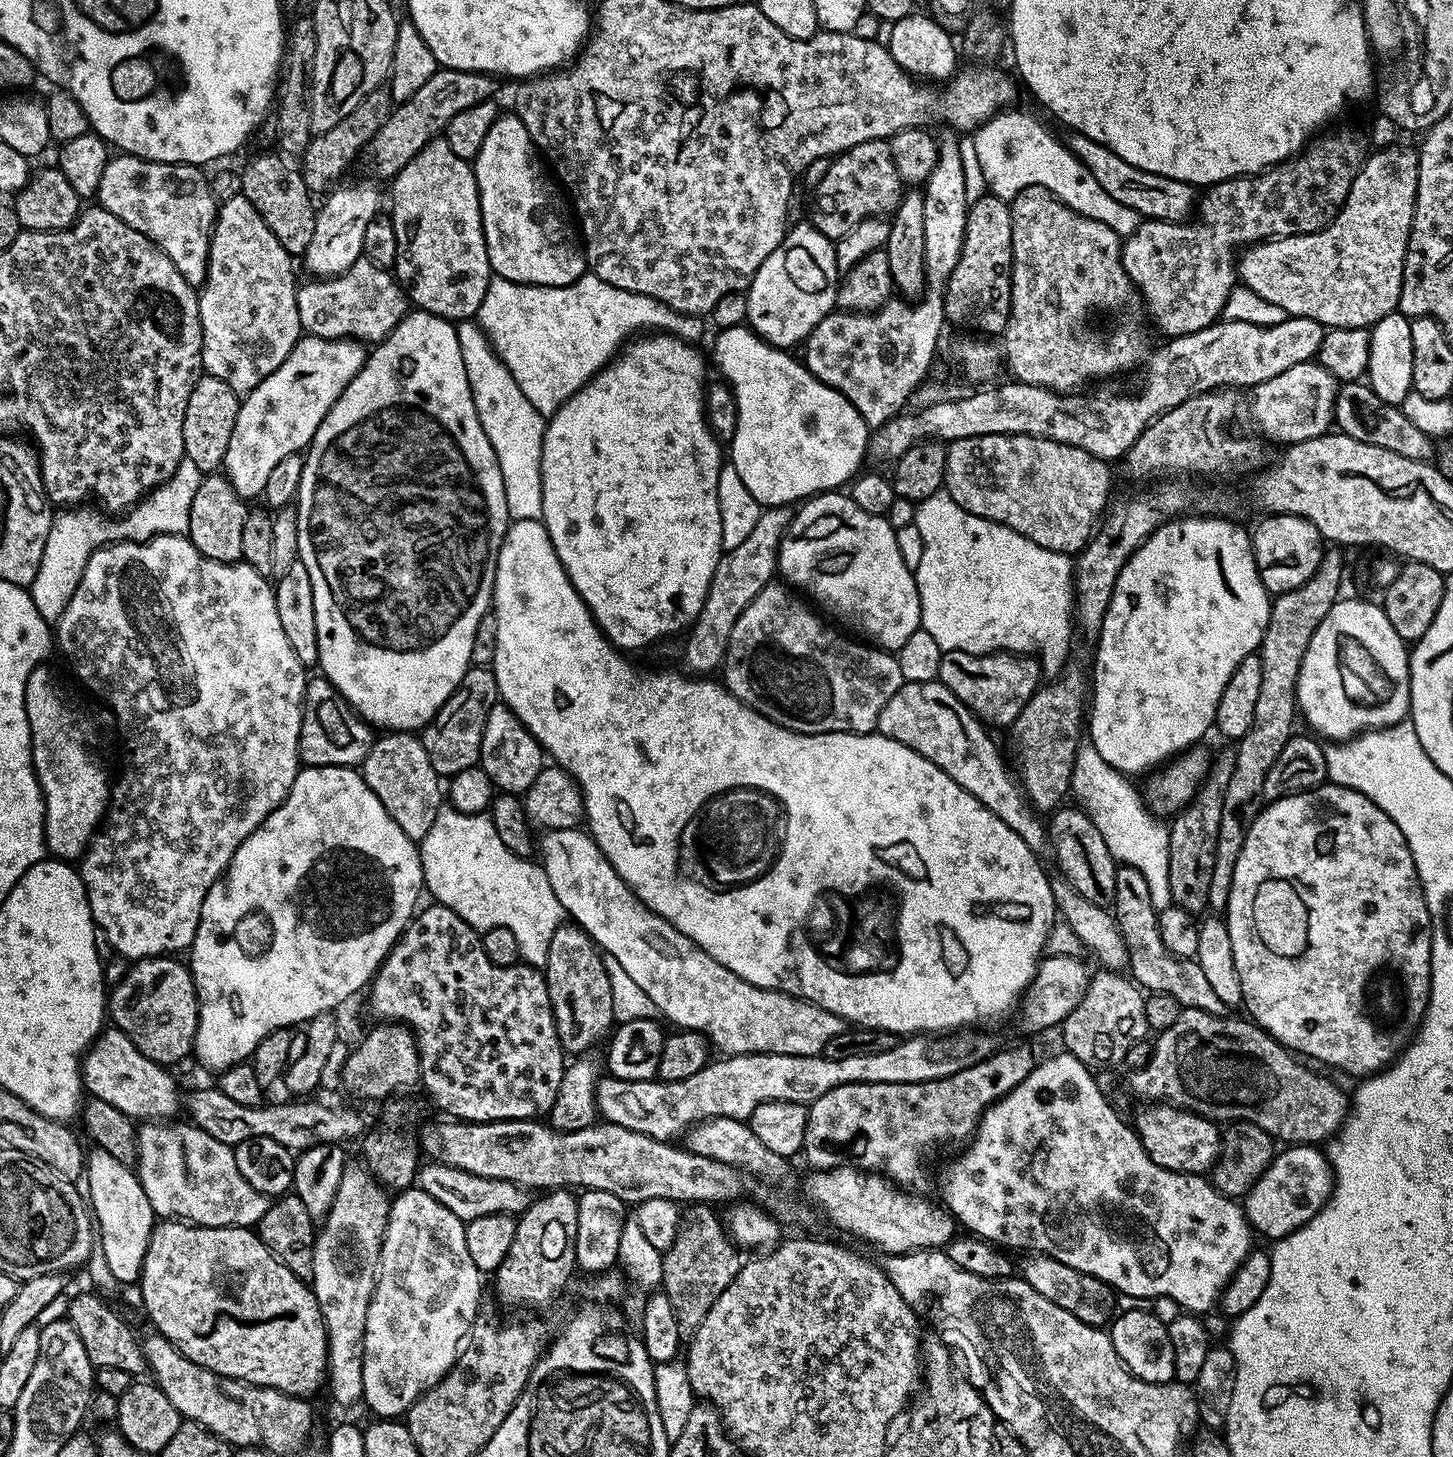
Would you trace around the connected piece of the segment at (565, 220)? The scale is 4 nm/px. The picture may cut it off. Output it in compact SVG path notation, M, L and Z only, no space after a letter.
M497 115L494 126L490 126L490 134L486 134L486 142L482 142L482 150L474 161L488 257L492 263L493 273L507 280L513 280L519 284L541 284L551 288L566 286L585 275L584 249L577 225L570 215L565 193L559 187L552 188L553 177L542 160L540 165L539 159L541 160L541 157L538 155L536 143L530 138L526 126L522 126L519 116Z

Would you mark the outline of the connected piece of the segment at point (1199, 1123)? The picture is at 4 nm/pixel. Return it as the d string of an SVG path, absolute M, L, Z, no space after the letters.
M1152 1102L1144 1106L1136 1116L1134 1131L1139 1136L1146 1154L1150 1154L1150 1158L1158 1162L1158 1166L1184 1172L1187 1176L1211 1173L1220 1153L1221 1129L1217 1121L1186 1112L1183 1108L1175 1108L1172 1104Z

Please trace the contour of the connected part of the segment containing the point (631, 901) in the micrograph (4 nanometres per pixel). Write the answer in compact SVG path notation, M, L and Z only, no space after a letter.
M580 828L548 830L541 836L544 837L541 840L539 837L538 852L544 855L542 863L550 878L550 886L554 886L554 894L558 894L558 902L562 902L571 923L578 925L604 956L613 956L617 960L618 966L622 966L622 970L626 970L626 974L630 974L635 984L650 997L650 1002L654 1002L657 1013L665 1021L668 1019L672 1026L689 1032L701 1032L708 1037L713 1049L721 1048L721 1053L730 1056L763 1052L818 1056L823 1053L826 1042L834 1038L834 1034L846 1031L846 1022L838 1014L830 1014L830 1010L822 1010L822 1006L797 996L754 986L738 978L734 970L726 970L722 962L714 962L710 954L683 936L670 922L651 912L632 893L628 883L617 874L614 866L610 866L587 831Z

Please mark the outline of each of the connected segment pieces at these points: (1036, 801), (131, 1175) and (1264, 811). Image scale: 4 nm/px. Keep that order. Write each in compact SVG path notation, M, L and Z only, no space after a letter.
M1076 658L1069 659L1060 671L1059 676L1051 682L1041 683L1035 694L1022 706L1022 714L1010 726L1012 740L1020 751L1020 772L1018 771L1018 783L1024 789L1024 795L1031 807L1037 813L1048 814L1057 806L1065 803L1064 795L1069 795L1072 787L1072 771L1078 750L1082 747L1080 732L1086 728L1086 701L1090 696L1090 672L1084 664Z
M93 1147L86 1156L87 1180L86 1200L98 1225L98 1252L104 1255L104 1264L114 1279L135 1285L154 1227L150 1198L146 1198L146 1190L142 1190L140 1178L133 1169L122 1166L114 1154L106 1154L106 1150L98 1147Z
M1325 782L1308 792L1265 803L1248 827L1242 854L1238 854L1238 866L1234 866L1234 882L1226 909L1230 946L1234 946L1234 966L1238 970L1238 982L1242 982L1243 1007L1248 1007L1247 1015L1259 1027L1293 1053L1309 1056L1304 1057L1309 1061L1333 1064L1355 1078L1367 1078L1388 1067L1408 1047L1410 1037L1424 1019L1432 985L1432 920L1434 916L1428 910L1428 899L1424 896L1414 858L1402 830L1398 830L1395 822L1373 800L1366 798L1366 794L1356 788Z

